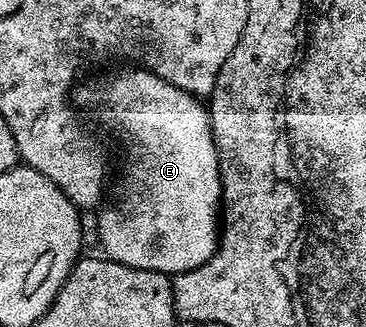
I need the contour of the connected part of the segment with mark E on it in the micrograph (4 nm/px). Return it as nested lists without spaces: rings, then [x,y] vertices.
[[[140,66],[126,68],[129,68],[126,72],[105,76],[94,84],[85,84],[82,88],[80,85],[75,92],[75,100],[85,108],[93,107],[101,115],[102,122],[110,124],[118,138],[129,147],[125,152],[126,172],[121,176],[117,197],[110,208],[102,207],[96,213],[100,251],[108,259],[139,270],[166,274],[190,272],[212,258],[219,239],[221,171],[213,128],[209,125],[209,110],[198,97],[179,90],[179,86],[159,78],[154,72]]]

